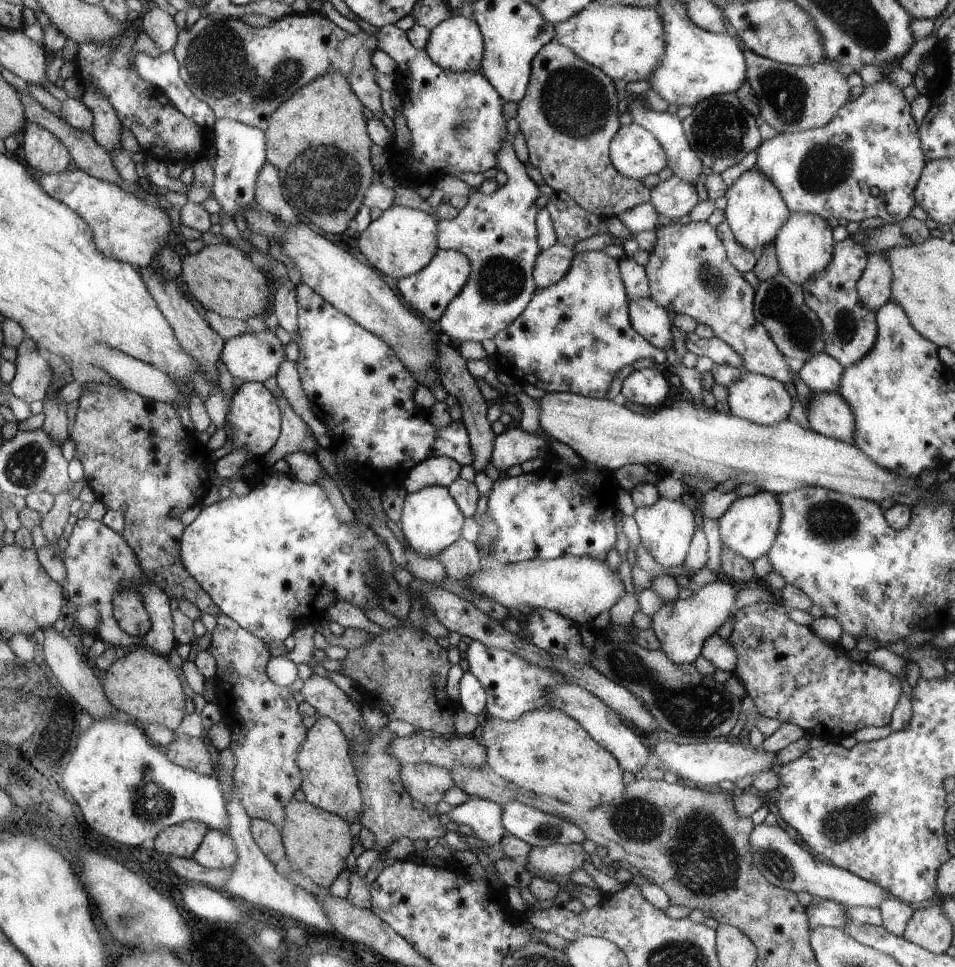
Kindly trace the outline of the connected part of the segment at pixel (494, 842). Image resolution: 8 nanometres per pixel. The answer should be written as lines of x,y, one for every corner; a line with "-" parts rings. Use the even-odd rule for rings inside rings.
478,797
468,799
464,804
453,807
449,812
451,818
450,827
464,824
470,826
480,840
484,840
490,846
498,847
505,834
503,827
503,805
497,802
484,800

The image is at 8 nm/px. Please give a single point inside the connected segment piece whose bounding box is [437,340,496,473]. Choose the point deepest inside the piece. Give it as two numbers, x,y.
455,378

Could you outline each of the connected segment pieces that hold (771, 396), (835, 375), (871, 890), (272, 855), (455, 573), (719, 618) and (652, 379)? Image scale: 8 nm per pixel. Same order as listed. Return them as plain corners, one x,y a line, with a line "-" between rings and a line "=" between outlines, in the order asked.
742,370
738,380
728,387
727,402
733,415
757,425
775,425
790,418
792,398
786,390
785,384
779,380
=
828,353
812,355
798,371
800,378
813,392
837,392
844,367
=
761,823
756,825
751,832
749,838
751,857
753,865
764,875
764,878
774,886
778,888
792,891
798,894
798,892
806,892
812,896
818,896
822,899
830,899
838,901
846,907
878,907
880,903
890,898
886,889
878,886
876,883
864,880
862,877
856,876
850,871
838,868
833,864
820,860
813,856
811,852
808,852
806,848
802,848
798,842
794,841
794,838
788,834
782,826
776,825
769,826
768,824
=
252,819
251,833
254,842
273,865
276,865
281,858
287,856
281,837
281,829
274,823
262,819
=
464,538
434,555
433,558
440,560
440,564
446,568
447,576
455,581
466,581
477,570
480,570
481,554
477,546
=
717,578
714,582
704,585
698,592
685,600
666,601
660,611
652,617
652,630
661,642
661,649
672,662
692,664
701,655
704,641
716,633
738,606
735,604
738,586
730,582
722,582
=
654,366
632,371
622,382
624,398
644,407
658,407
668,397
668,376

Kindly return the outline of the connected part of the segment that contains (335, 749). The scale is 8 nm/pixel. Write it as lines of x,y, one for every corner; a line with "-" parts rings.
318,716
318,720
308,730
304,746
297,752
297,764
303,774
301,789
306,801
351,823
359,820
362,812
362,794
354,776
349,744
336,722
328,717

